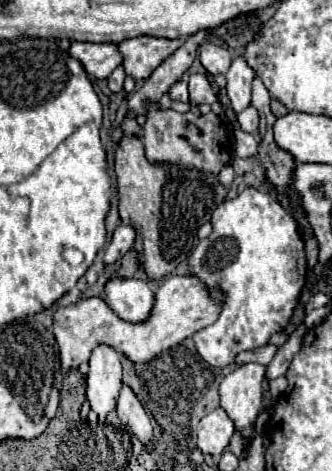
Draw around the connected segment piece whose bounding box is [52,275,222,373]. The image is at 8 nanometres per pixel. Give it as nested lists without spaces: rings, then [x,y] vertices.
[[[194,275],[164,277],[156,291],[152,315],[140,325],[122,321],[100,297],[80,299],[72,305],[60,307],[52,317],[52,331],[60,347],[62,373],[78,369],[80,363],[90,359],[92,349],[100,343],[112,345],[116,351],[128,355],[134,363],[150,361],[160,351],[182,343],[196,331],[214,323],[218,319],[218,311],[222,311],[222,295],[218,295],[218,291],[210,291],[210,287],[206,287],[202,279],[194,279]]]

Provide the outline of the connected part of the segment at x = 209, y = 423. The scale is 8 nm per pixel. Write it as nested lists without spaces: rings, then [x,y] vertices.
[[[216,407],[212,413],[200,419],[198,425],[198,449],[208,455],[220,455],[234,433],[234,421],[222,411],[222,407]]]

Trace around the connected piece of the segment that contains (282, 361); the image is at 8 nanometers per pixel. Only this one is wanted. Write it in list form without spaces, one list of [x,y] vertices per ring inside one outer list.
[[[300,323],[300,325],[290,333],[288,341],[286,341],[282,347],[278,347],[276,357],[274,357],[272,363],[266,367],[266,377],[268,377],[268,379],[276,379],[276,377],[282,377],[282,375],[286,373],[292,357],[294,357],[294,355],[300,351],[300,347],[302,347],[304,333],[306,333],[306,325]]]

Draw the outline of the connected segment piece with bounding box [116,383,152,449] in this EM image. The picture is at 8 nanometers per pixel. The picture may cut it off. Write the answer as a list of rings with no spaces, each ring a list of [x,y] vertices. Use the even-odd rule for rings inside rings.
[[[124,383],[122,391],[118,395],[118,403],[116,403],[116,413],[120,417],[120,421],[130,427],[136,437],[150,449],[150,437],[152,437],[152,425],[148,421],[148,415],[142,407],[142,403],[138,401],[138,397],[134,395],[134,391]]]

